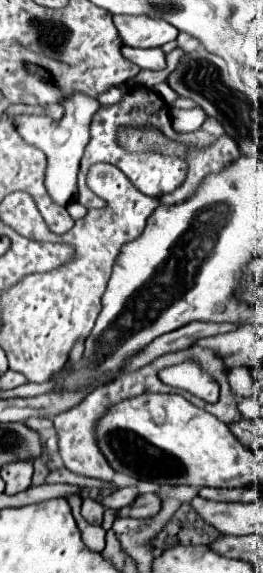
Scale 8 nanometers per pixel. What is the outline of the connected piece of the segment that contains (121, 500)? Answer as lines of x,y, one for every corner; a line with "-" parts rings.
124,486
120,490
114,490
110,496
104,498
104,508
114,508
120,510
124,506
130,506
138,498
138,488
136,486

